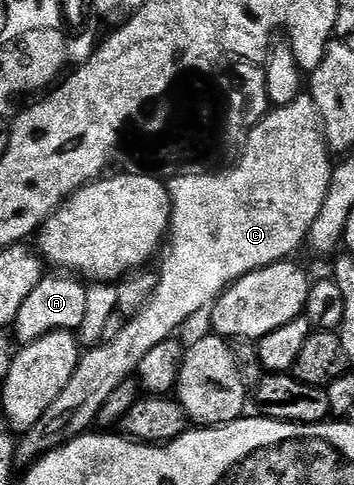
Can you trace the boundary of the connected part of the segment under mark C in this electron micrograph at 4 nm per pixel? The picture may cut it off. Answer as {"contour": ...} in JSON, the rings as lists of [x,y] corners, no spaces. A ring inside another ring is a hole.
{"contour":[[[299,94],[290,104],[275,107],[259,119],[240,148],[242,157],[234,165],[231,163],[214,171],[204,184],[184,179],[182,182],[178,180],[178,186],[171,187],[172,195],[179,201],[186,198],[185,194],[201,194],[201,202],[181,201],[178,214],[171,215],[168,233],[170,253],[162,264],[162,273],[157,273],[146,307],[137,309],[134,317],[131,315],[127,319],[124,330],[120,330],[114,340],[102,342],[79,355],[76,374],[72,374],[68,386],[64,386],[60,398],[56,398],[56,402],[44,410],[44,418],[40,418],[40,422],[36,422],[36,426],[32,426],[32,430],[21,437],[16,456],[21,463],[23,460],[23,465],[29,466],[35,460],[41,460],[47,452],[61,448],[69,440],[87,435],[95,427],[100,410],[104,410],[112,390],[116,390],[120,382],[131,379],[137,373],[148,350],[171,339],[175,335],[174,331],[197,312],[205,313],[241,276],[266,268],[269,264],[283,263],[287,258],[293,257],[290,255],[301,244],[307,243],[312,222],[316,222],[316,214],[320,214],[320,206],[324,206],[324,198],[328,198],[328,186],[332,178],[332,153],[326,147],[321,126],[318,107],[312,97]]]}

